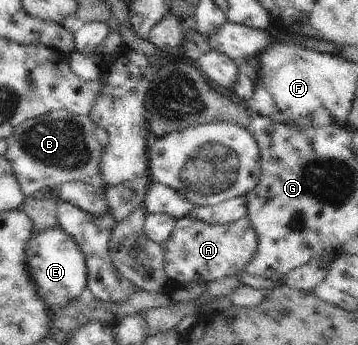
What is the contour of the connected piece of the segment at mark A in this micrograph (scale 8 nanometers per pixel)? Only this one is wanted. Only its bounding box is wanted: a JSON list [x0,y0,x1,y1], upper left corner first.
[164,216,258,286]

